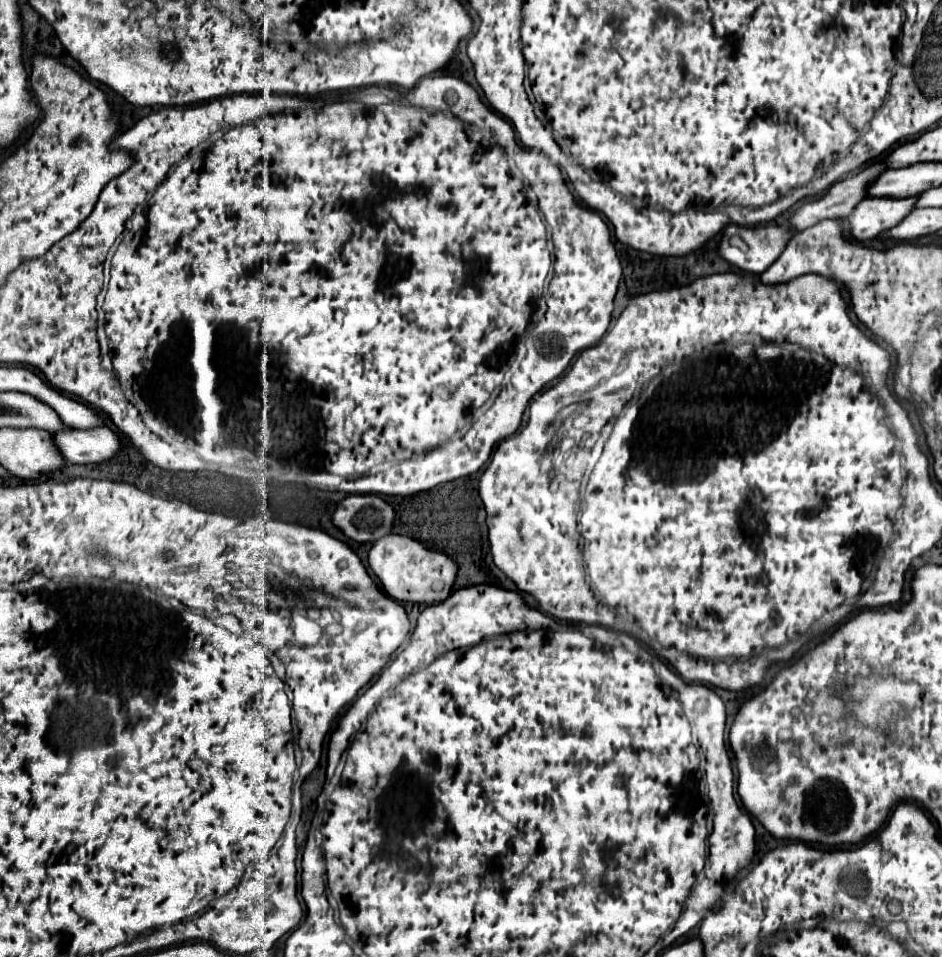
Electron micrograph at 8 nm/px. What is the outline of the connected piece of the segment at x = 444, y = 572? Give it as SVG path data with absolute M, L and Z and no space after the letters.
M399 534L383 536L373 544L373 548L369 550L369 566L379 578L383 590L391 598L399 602L427 602L427 604L445 600L459 572L459 564L451 560L447 554L429 550L421 542Z

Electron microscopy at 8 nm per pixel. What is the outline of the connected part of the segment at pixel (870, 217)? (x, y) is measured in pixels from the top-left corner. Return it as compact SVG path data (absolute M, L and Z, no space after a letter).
M911 196L911 200L891 200L891 198L863 200L849 216L851 236L861 242L877 238L881 232L903 222L903 218L915 210L917 198L919 196Z

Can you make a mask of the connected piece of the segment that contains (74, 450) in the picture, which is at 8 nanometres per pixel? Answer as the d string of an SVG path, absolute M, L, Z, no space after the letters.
M111 428L67 430L57 432L55 442L71 464L99 464L115 458L123 448L123 440Z

